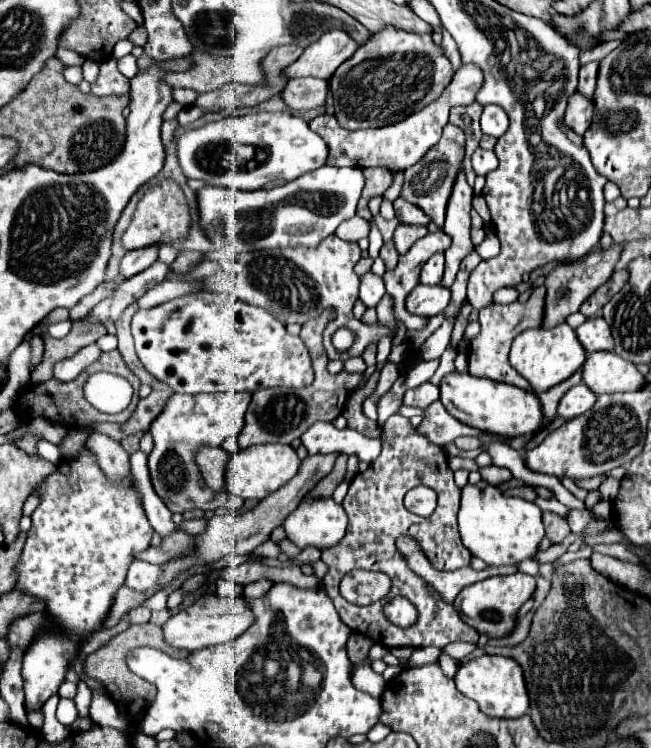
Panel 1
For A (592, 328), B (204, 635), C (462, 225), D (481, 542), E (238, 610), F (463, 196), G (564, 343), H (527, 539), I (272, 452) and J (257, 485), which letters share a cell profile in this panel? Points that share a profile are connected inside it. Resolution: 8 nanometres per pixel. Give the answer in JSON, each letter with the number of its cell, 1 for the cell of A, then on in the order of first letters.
{"A":1,"B":2,"C":3,"D":4,"E":2,"F":3,"G":5,"H":4,"I":6,"J":6}

